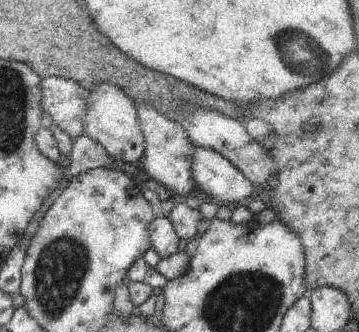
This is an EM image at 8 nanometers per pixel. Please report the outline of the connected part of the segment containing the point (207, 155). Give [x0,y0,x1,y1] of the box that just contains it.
[190,147,253,207]

